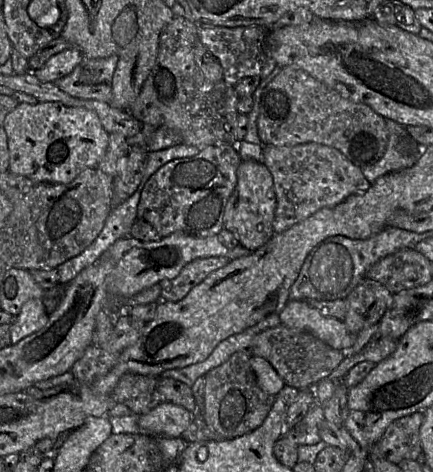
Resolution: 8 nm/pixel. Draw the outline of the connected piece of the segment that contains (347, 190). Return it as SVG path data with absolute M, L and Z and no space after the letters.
M305 143L295 146L263 145L264 164L273 177L276 209L273 220L275 234L288 230L324 207L332 207L352 194L364 194L371 183L363 175L362 169L348 160L339 150L318 144Z

